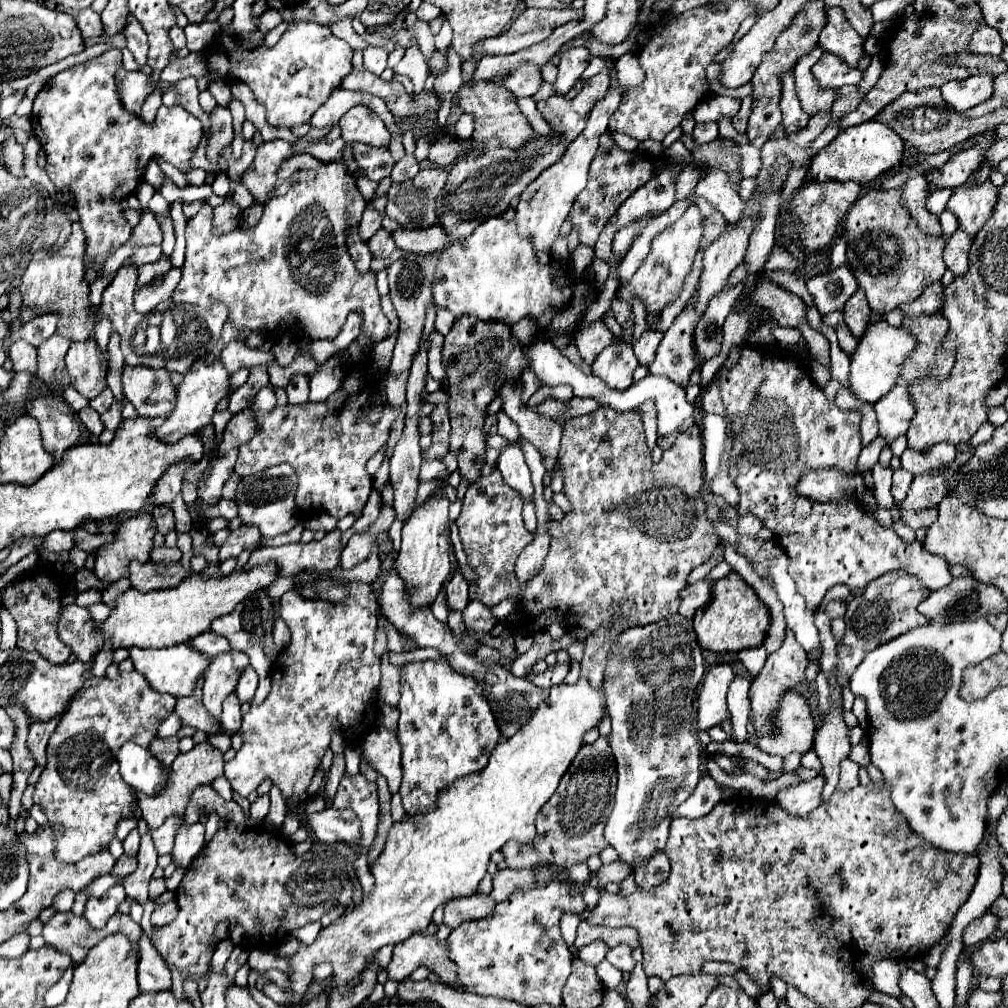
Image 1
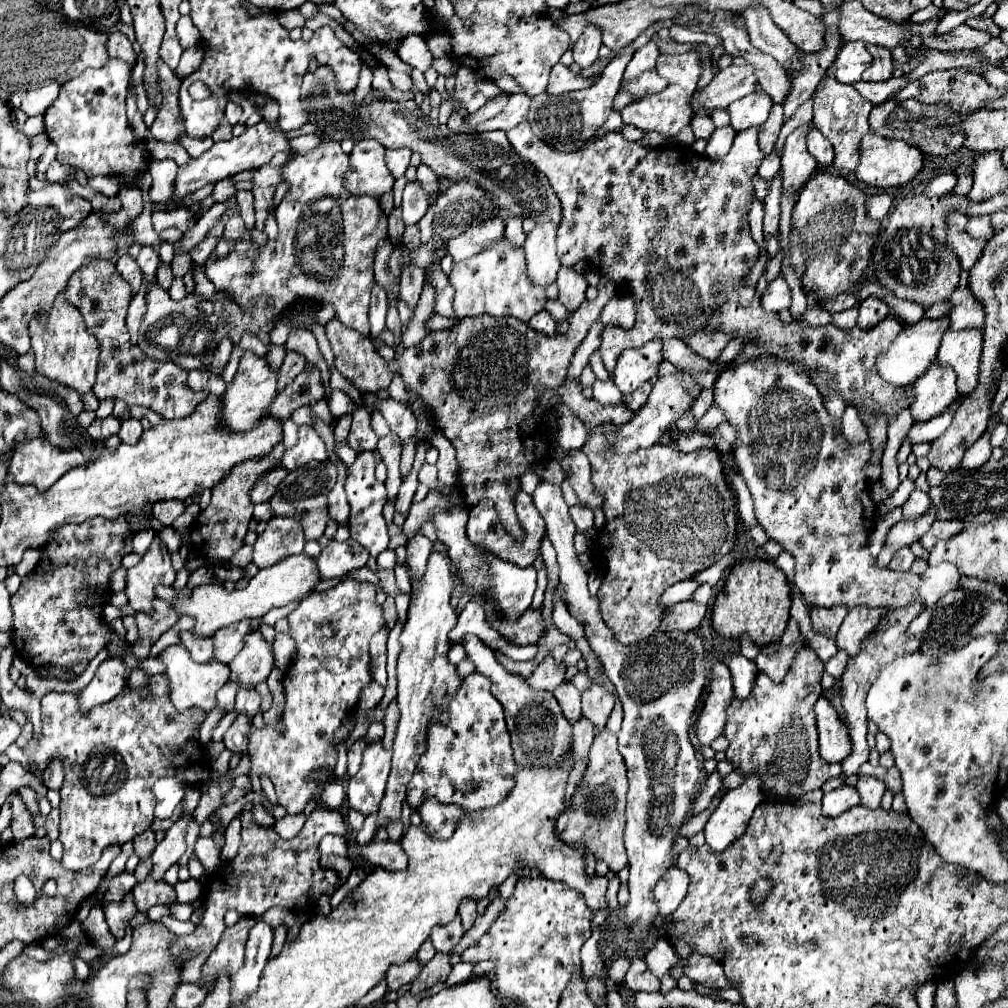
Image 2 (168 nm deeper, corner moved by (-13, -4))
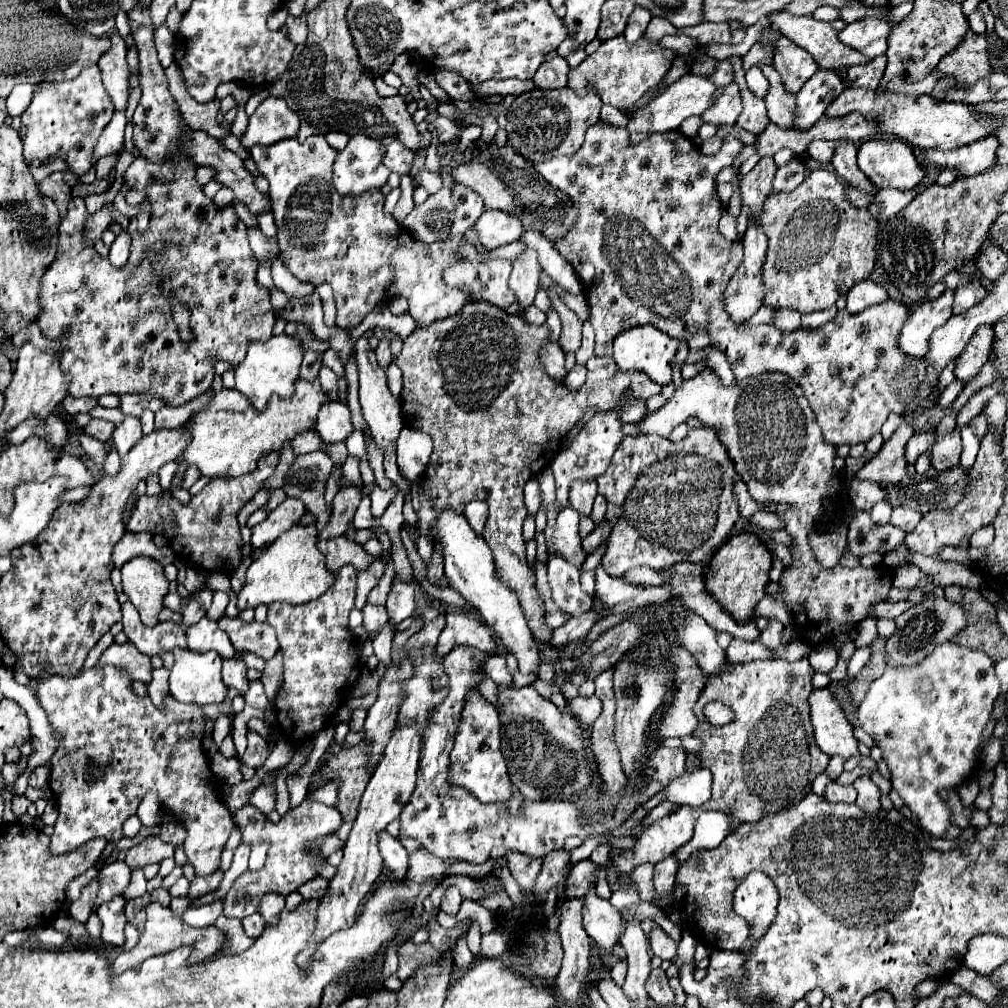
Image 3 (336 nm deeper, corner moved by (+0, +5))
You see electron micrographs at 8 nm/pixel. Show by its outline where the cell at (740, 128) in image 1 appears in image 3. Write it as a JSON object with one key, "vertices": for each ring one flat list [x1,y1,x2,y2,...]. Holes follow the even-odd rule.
{"vertices":[[732,56,729,58,730,63,734,65,734,71,736,71,736,77,734,81,740,85,740,93,742,93,742,101,744,101,744,111,740,113,738,117,738,127,758,135,760,131,764,131,764,127,768,125,768,113,766,113,766,107,764,107,764,101,754,97,748,89,746,89,746,79,744,79,744,71,742,71,742,60,738,56]]}

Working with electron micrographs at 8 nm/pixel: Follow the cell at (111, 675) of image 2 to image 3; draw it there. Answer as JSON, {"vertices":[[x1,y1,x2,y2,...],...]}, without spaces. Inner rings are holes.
{"vertices":[[114,643,110,649,106,649,104,655,100,657,98,665,106,665,106,663,116,665,118,669,126,669,130,679,142,681,144,685,148,685,152,681,150,657,140,653,132,643,124,643,124,645]]}

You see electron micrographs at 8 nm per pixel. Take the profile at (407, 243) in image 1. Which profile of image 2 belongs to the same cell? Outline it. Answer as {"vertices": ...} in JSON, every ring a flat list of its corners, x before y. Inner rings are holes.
{"vertices":[[493,218,487,224,473,226,467,232,447,240,447,254,451,254,453,262,467,260,467,258,475,256,477,252,481,252,493,240,501,238,503,230,505,230,505,220,503,218]]}

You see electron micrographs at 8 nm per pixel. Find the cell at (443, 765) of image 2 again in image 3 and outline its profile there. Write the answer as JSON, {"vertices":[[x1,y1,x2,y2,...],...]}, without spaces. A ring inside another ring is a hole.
{"vertices":[[470,691,468,701,462,711,462,721,456,731,454,749,450,755,450,783,462,785,472,791,482,803,508,801,514,793,506,761,500,751,500,721,496,709,480,695,480,691]]}

